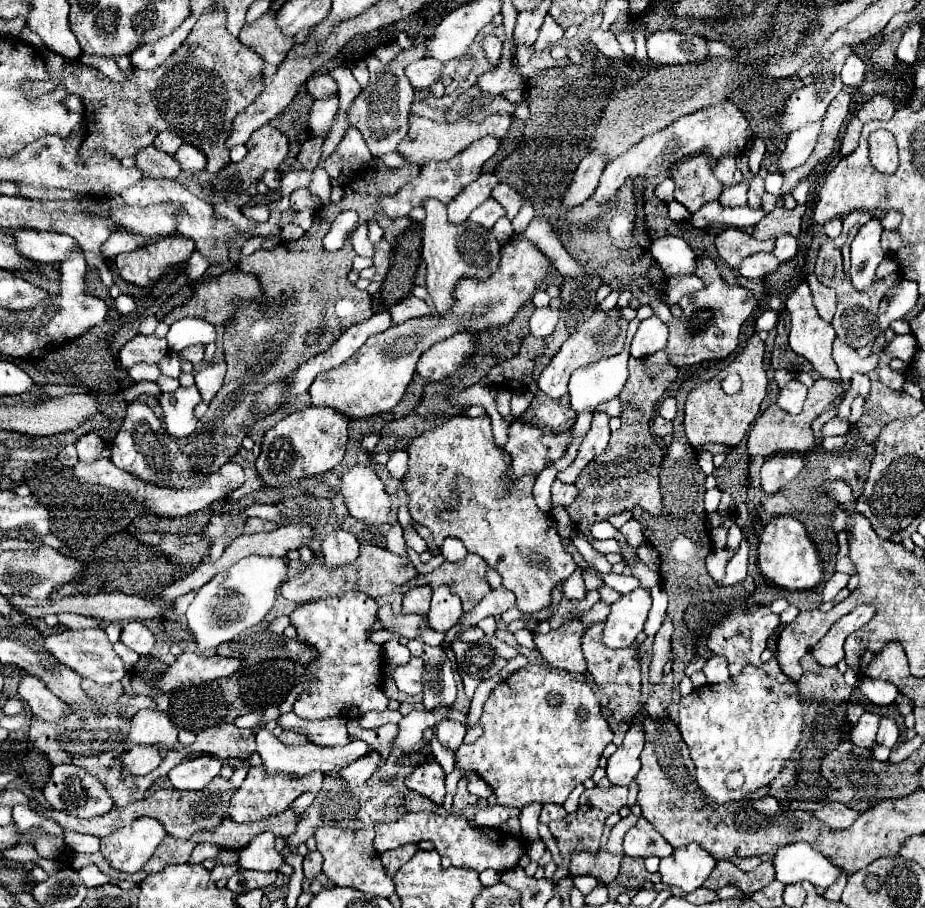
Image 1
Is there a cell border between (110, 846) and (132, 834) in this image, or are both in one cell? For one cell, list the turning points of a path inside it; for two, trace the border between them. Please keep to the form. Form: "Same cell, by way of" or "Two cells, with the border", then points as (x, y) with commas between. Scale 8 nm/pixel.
Same cell, by way of (119, 836)

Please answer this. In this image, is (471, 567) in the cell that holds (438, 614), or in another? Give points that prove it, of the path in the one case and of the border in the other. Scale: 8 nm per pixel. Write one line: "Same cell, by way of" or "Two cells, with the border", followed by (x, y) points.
Two cells, with the border (432, 591), (441, 586), (448, 586), (452, 594), (461, 598), (464, 613)

